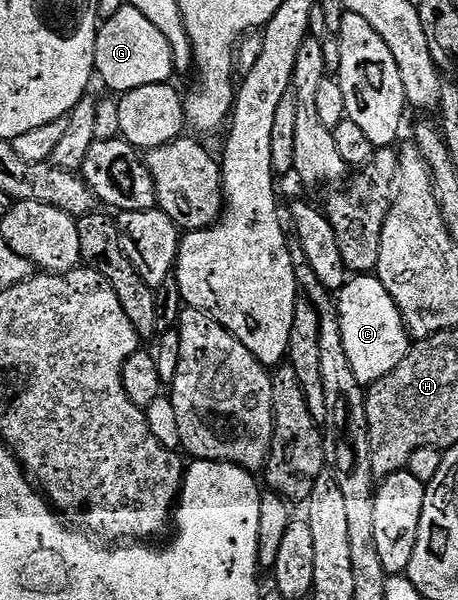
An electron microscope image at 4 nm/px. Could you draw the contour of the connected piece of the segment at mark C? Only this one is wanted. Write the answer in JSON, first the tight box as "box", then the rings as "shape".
{"box":[337,274,413,385],"shape":[[[356,274],[337,292],[337,306],[341,321],[341,341],[345,341],[345,353],[357,381],[370,385],[381,381],[407,356],[413,340],[403,324],[399,307],[389,297],[389,289],[381,285],[378,274]]]}

